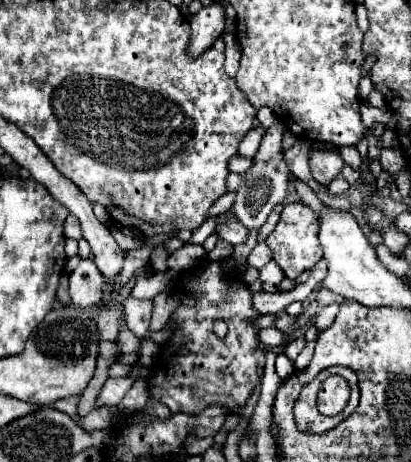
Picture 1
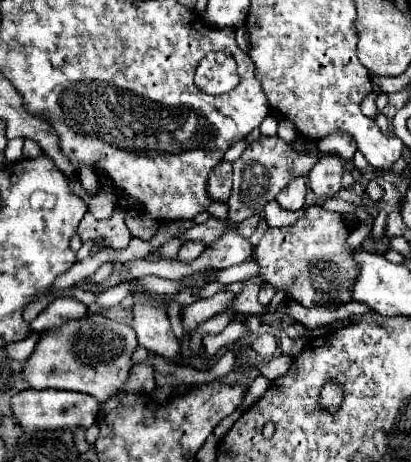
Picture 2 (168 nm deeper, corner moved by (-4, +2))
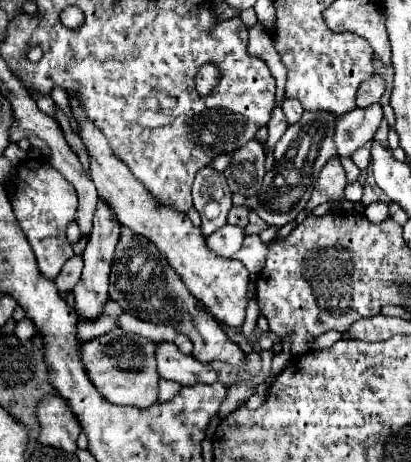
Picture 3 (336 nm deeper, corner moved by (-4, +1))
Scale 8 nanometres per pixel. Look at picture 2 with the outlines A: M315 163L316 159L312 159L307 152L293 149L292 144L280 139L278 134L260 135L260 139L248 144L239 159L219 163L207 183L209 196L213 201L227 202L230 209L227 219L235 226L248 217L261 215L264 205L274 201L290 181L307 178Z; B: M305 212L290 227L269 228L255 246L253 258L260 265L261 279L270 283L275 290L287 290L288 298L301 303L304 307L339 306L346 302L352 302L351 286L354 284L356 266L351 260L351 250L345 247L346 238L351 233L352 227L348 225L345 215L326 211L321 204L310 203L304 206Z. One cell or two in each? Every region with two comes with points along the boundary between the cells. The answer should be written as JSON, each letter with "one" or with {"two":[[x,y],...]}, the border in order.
{"A":{"two":[[233,162],[232,185],[230,194],[226,199],[227,201]]},"B":"one"}

